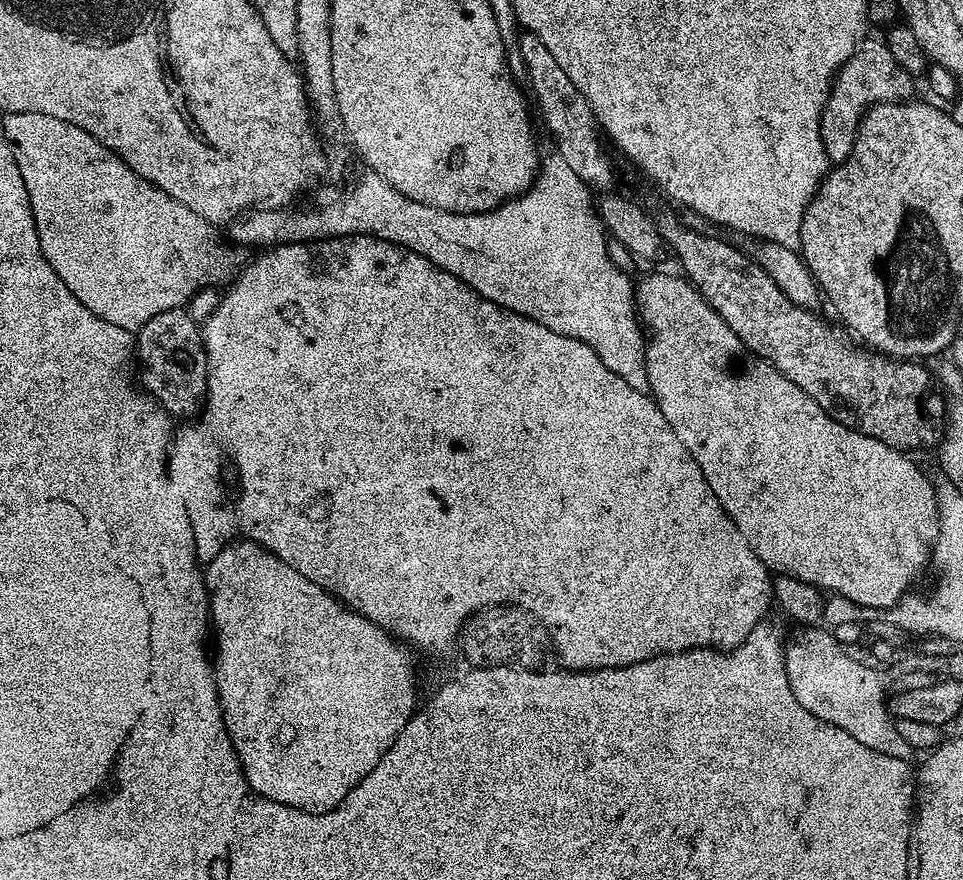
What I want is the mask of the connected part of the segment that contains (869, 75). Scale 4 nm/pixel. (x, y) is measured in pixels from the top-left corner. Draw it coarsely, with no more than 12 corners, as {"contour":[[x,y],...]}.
{"contour":[[883,39],[860,41],[820,119],[829,161],[854,150],[864,113],[904,102],[914,78]]}

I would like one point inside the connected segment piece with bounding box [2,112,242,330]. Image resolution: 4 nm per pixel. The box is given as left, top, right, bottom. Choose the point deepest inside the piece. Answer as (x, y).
(126, 250)

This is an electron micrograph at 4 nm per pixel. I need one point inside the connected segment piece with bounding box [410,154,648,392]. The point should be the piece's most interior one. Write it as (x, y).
(542, 254)

